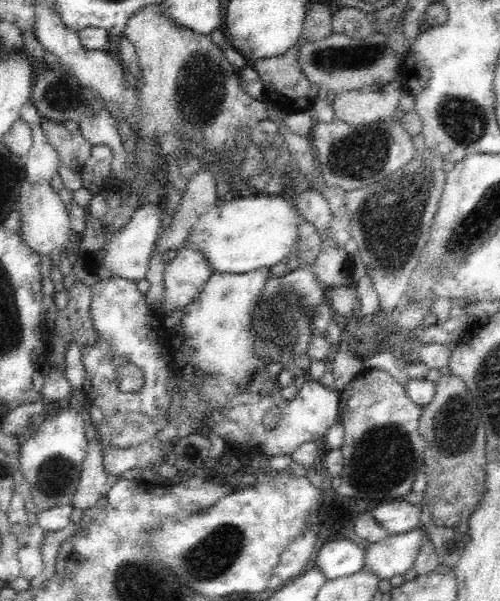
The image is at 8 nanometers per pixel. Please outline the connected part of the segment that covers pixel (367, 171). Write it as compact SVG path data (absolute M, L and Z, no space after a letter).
M399 115L375 120L371 124L353 126L342 120L319 121L310 138L315 142L316 160L320 164L321 175L329 187L339 187L344 191L363 188L384 181L415 155L414 136L400 123Z

